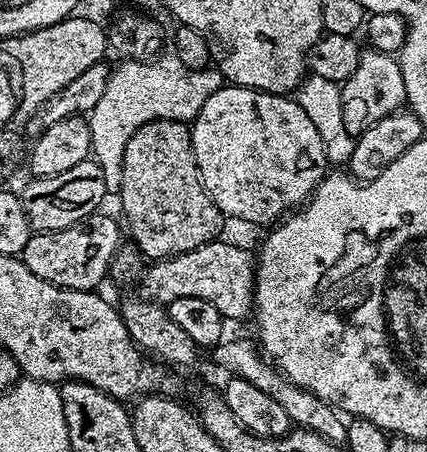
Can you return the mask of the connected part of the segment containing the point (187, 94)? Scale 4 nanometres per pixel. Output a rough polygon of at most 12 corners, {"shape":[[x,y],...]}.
{"shape":[[172,52],[125,60],[87,116],[106,191],[127,140],[192,123],[226,80]]}

